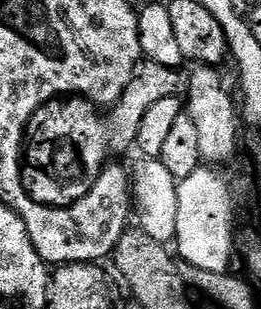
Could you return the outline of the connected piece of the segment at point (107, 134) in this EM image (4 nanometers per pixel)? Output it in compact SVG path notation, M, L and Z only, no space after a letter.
M143 62L118 102L109 108L107 119L95 104L81 97L55 97L36 109L26 126L22 164L22 183L34 201L45 207L71 207L80 201L80 197L96 185L100 173L111 162L110 147L114 151L133 148L138 142L144 113L164 97L183 94L182 73L176 67Z

